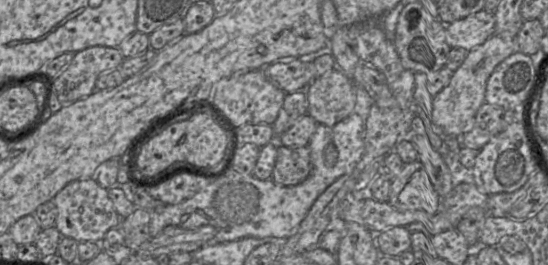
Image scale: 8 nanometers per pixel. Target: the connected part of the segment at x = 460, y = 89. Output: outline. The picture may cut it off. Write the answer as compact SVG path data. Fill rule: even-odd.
M496 34L488 38L483 44L470 50L463 64L453 72L450 83L433 96L432 120L434 124L441 127L444 132L454 136L460 136L470 130L478 109L485 103L486 84L489 76L503 60L518 52L517 35L516 37L501 37Z

